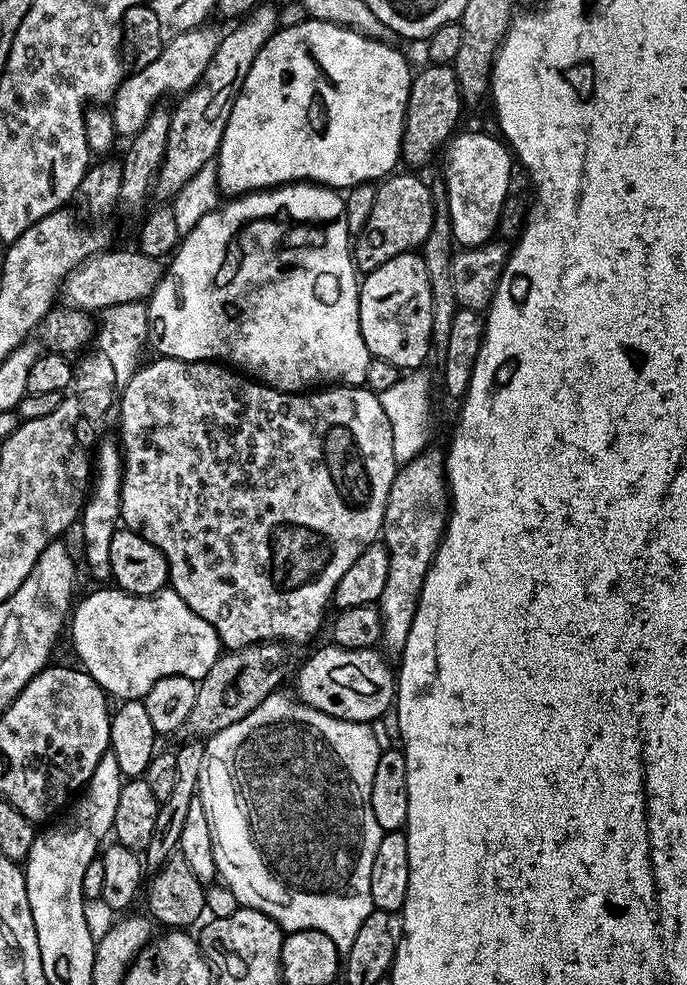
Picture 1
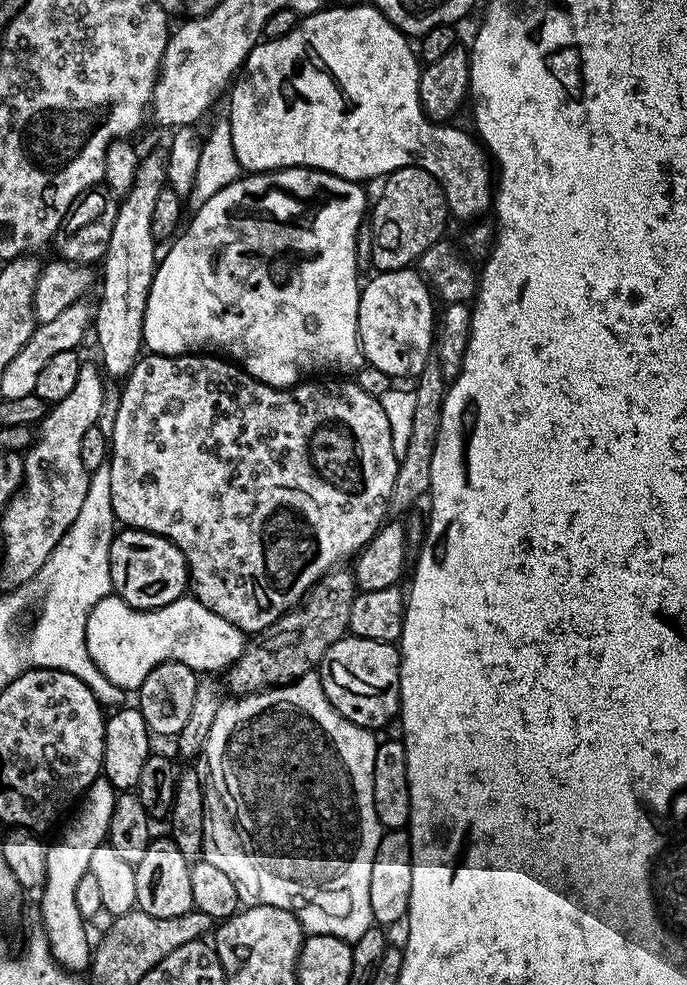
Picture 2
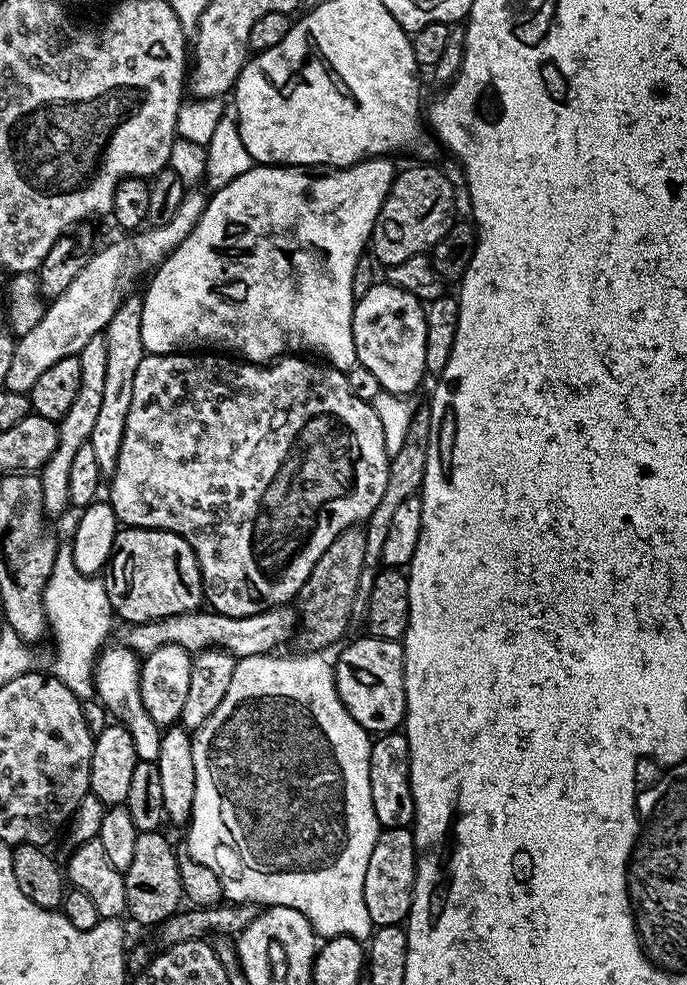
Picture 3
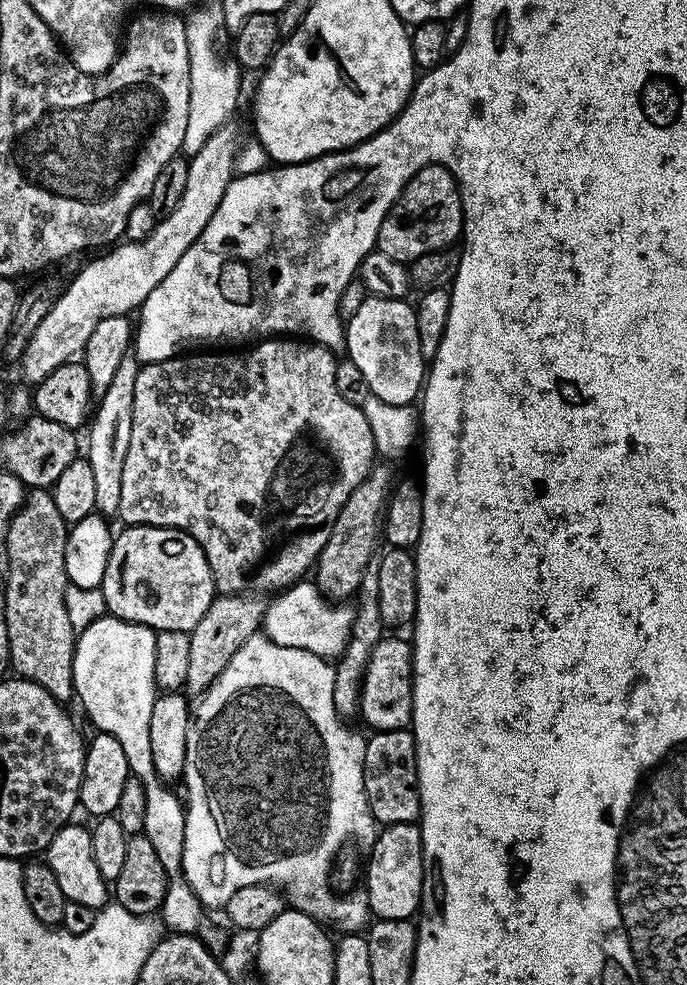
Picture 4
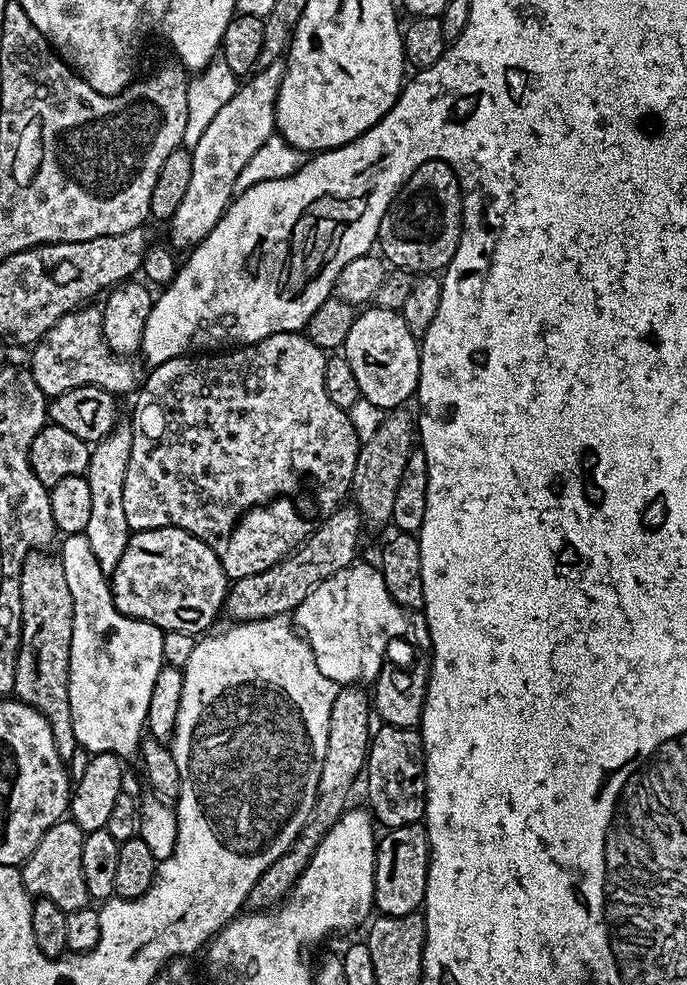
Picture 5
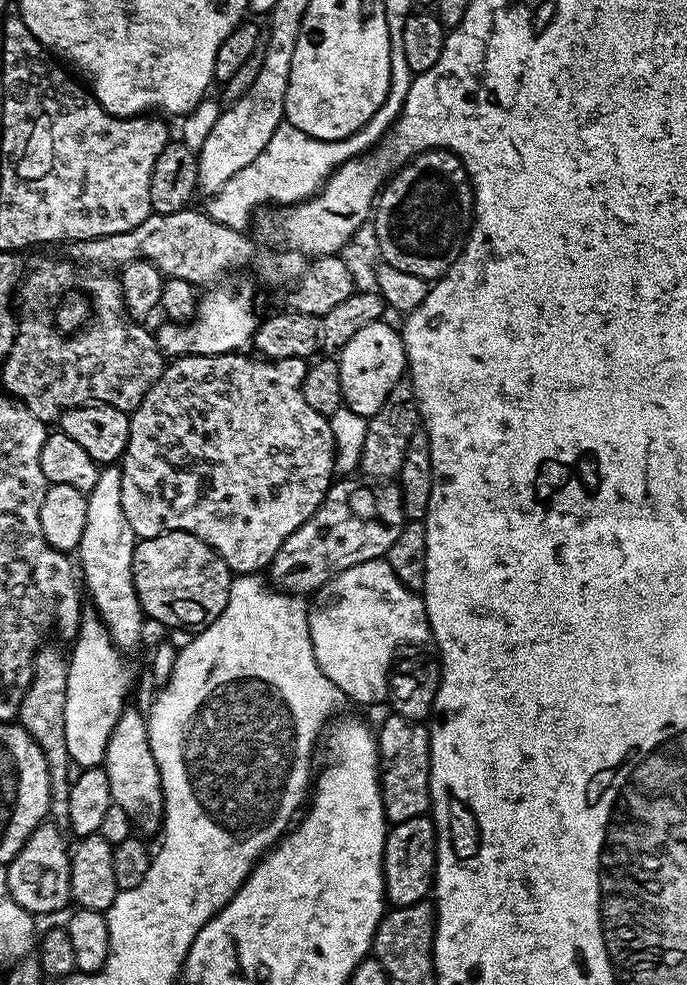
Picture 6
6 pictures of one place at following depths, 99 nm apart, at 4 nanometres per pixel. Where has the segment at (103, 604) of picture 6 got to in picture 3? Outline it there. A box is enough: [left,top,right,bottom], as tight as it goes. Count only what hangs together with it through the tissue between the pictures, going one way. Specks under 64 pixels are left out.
[92,295,146,478]

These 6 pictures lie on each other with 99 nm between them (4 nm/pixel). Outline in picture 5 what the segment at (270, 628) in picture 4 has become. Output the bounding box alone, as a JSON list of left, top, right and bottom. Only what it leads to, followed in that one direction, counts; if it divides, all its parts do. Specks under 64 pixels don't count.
[294,562,432,686]

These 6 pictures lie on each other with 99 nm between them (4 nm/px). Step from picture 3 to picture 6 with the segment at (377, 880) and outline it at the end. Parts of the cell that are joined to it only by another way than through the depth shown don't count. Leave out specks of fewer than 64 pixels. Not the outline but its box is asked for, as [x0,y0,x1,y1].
[384,815,436,908]

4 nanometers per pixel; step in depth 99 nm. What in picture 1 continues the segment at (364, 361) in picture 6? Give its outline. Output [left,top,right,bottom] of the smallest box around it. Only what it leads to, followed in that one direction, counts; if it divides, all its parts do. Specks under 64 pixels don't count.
[359,251,432,370]

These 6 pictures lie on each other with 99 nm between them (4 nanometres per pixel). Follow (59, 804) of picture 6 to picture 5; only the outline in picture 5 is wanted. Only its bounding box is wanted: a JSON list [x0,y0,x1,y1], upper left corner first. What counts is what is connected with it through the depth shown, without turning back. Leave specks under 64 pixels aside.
[14,550,78,762]

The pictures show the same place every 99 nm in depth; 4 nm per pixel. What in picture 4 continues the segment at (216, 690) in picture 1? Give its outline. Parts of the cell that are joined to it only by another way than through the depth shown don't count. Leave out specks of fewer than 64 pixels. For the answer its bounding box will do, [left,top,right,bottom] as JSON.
[315,463,394,602]

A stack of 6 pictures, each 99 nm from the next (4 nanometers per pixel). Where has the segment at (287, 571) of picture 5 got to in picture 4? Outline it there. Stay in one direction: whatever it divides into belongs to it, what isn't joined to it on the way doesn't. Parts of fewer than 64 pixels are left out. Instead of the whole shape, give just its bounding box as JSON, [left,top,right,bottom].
[184,594,266,698]

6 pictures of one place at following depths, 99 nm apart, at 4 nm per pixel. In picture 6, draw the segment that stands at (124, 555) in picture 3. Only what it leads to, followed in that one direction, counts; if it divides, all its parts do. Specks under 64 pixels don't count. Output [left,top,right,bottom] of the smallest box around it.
[132,532,234,630]

